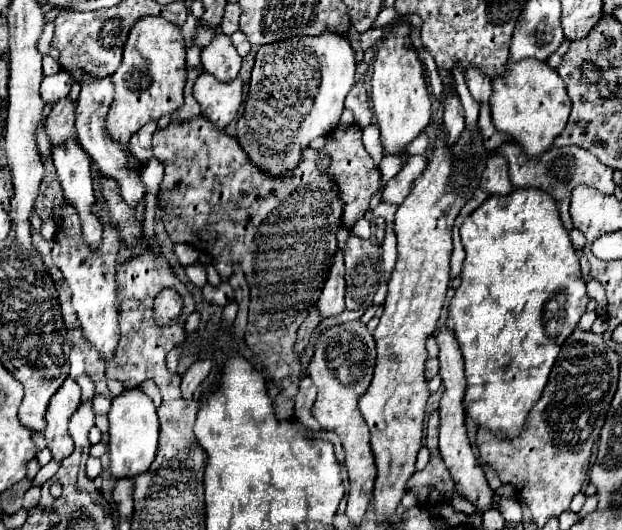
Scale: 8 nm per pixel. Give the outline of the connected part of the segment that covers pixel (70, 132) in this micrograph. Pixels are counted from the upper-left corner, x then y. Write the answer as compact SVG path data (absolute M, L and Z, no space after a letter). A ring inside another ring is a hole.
M68 97L52 105L52 111L44 123L46 135L48 135L52 145L62 145L62 143L66 143L66 139L76 137L76 129L74 129L76 115L74 115L74 111L76 111L76 105Z

